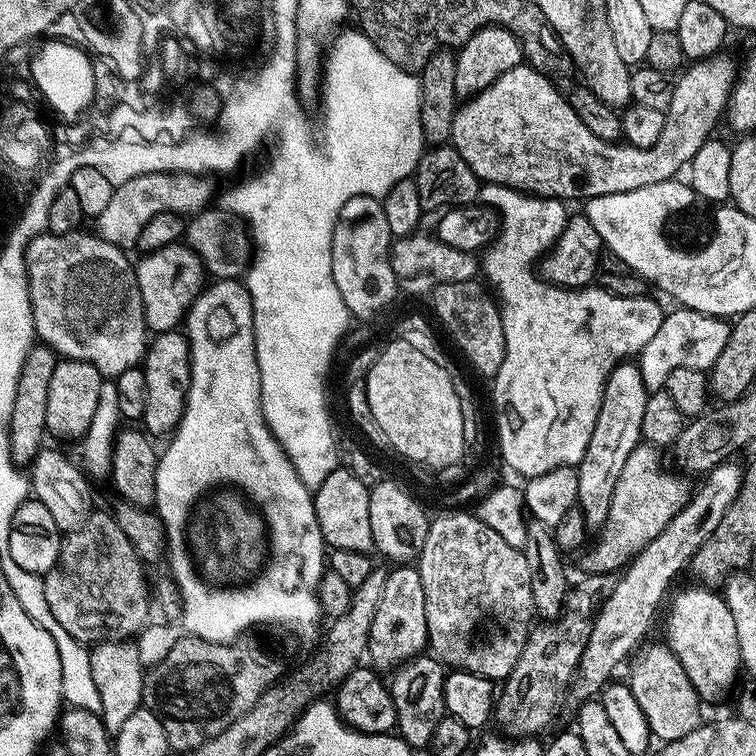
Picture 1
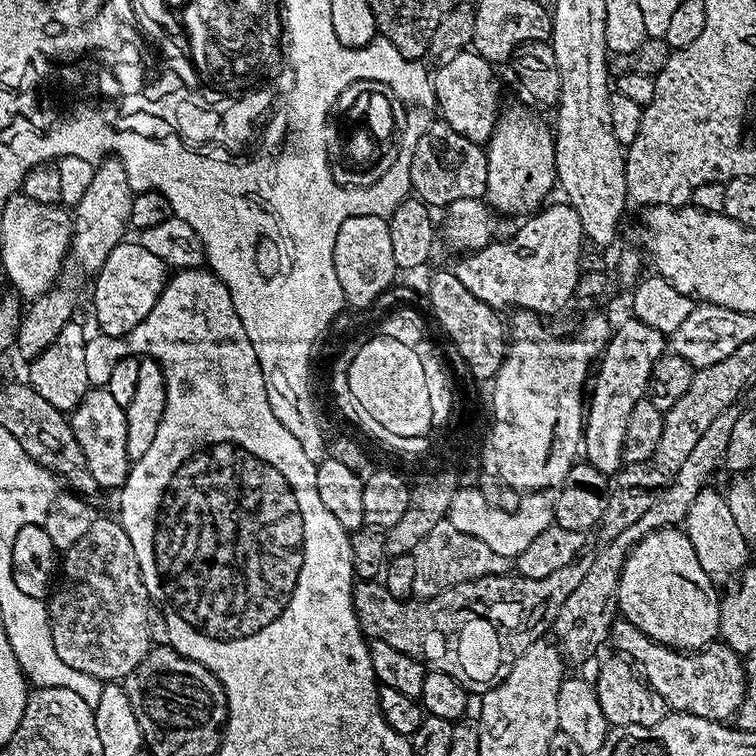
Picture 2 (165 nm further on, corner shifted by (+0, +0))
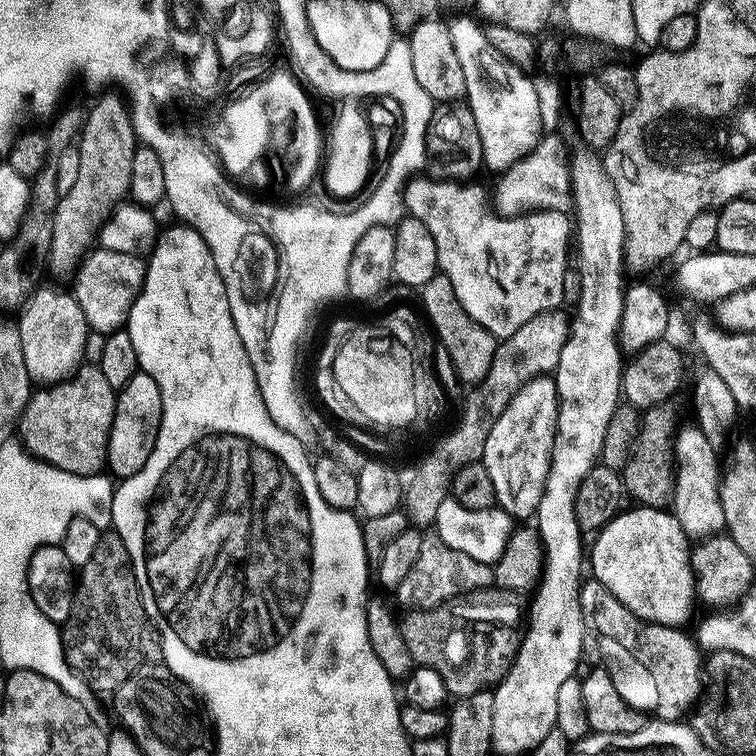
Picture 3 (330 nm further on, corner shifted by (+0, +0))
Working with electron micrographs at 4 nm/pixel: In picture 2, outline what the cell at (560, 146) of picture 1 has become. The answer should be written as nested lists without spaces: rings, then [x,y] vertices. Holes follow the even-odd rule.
[[[475,50],[457,52],[447,57],[444,64],[431,77],[432,91],[436,94],[436,107],[443,123],[450,125],[458,134],[470,138],[470,142],[481,146],[487,145],[497,116],[502,111],[500,92],[496,89],[496,76],[492,73],[493,65],[483,60]]]

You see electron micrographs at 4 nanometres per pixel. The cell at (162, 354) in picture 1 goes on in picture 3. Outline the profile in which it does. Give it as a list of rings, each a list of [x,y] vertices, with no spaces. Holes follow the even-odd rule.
[[[137,371],[116,393],[116,409],[108,435],[106,468],[117,481],[138,474],[150,458],[150,450],[156,444],[156,435],[162,418],[162,390],[150,374]],[[112,472],[113,473],[112,473]],[[116,475],[116,476],[115,476]]]

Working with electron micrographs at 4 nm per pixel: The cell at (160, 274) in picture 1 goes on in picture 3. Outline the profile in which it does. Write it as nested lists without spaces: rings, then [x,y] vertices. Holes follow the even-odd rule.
[[[103,247],[89,251],[84,259],[76,264],[76,288],[74,295],[78,306],[82,306],[82,314],[86,318],[89,329],[93,333],[107,334],[123,329],[128,323],[128,315],[132,303],[144,284],[145,261],[139,255],[116,253]]]

